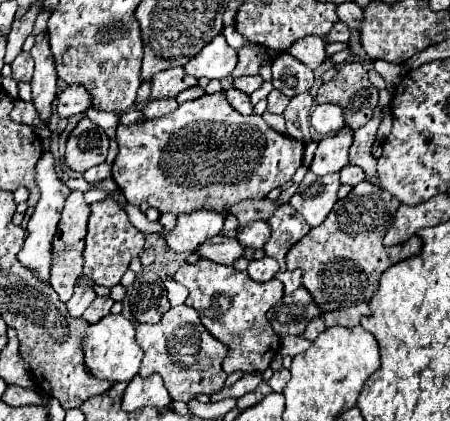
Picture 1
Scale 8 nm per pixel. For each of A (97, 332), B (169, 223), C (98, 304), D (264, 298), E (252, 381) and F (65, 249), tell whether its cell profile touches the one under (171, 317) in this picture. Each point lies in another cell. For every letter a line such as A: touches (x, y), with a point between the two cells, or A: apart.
A: touches (140, 347)
B: apart
C: apart
D: touches (212, 335)
E: touches (217, 391)
F: apart

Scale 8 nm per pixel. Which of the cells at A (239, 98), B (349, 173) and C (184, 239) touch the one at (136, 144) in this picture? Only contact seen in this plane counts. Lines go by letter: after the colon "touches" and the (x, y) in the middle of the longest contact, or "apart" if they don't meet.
A: touches (235, 108)
B: apart
C: touches (202, 209)

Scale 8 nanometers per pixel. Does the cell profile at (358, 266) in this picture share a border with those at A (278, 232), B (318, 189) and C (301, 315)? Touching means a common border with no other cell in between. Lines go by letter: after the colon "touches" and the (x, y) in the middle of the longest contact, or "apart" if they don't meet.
A: touches (291, 247)
B: touches (325, 217)
C: touches (312, 298)

